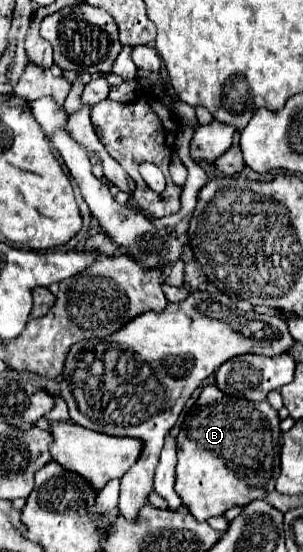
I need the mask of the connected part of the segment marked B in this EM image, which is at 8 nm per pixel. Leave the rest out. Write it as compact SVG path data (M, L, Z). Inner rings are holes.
M210 383L202 387L198 401L186 413L182 429L176 437L178 443L178 463L176 463L176 483L174 489L182 497L188 511L198 519L206 521L208 517L222 515L230 507L244 507L254 499L262 499L268 489L274 487L276 475L280 475L280 427L278 413L270 407L268 401L248 401L224 395Z

